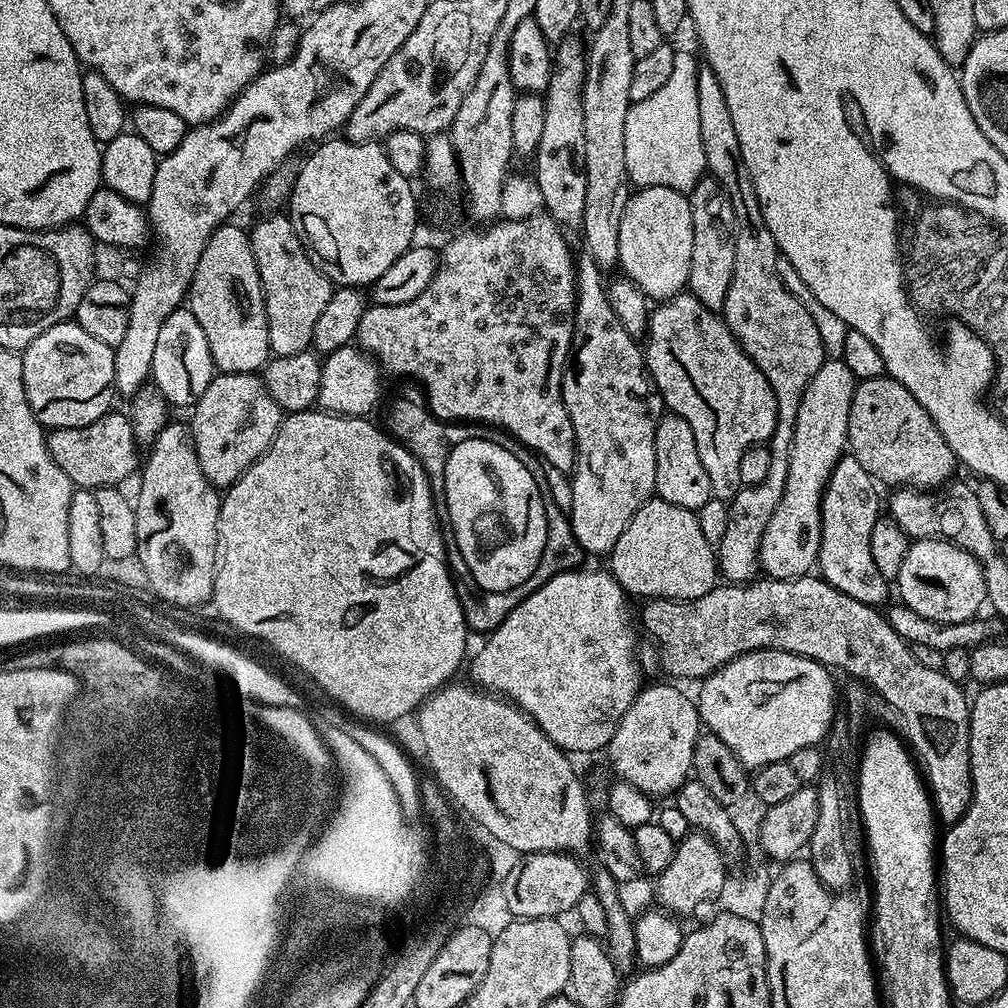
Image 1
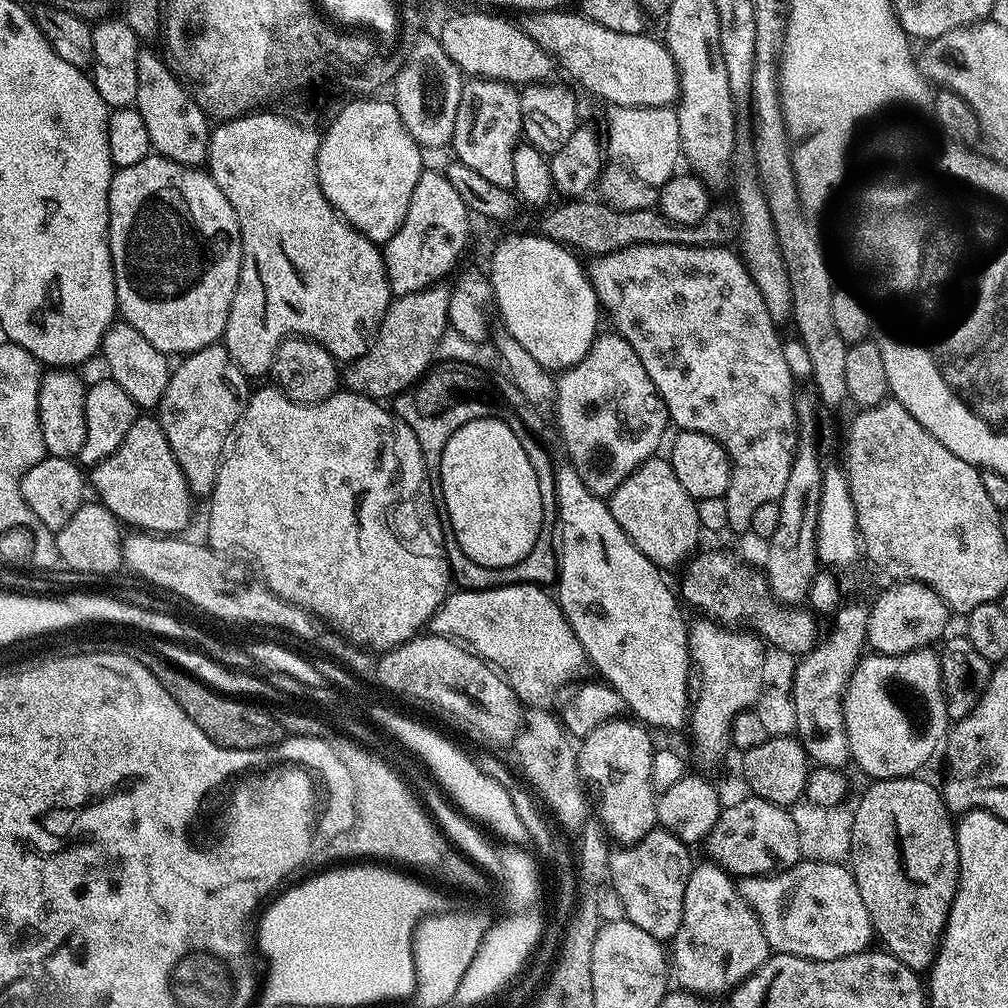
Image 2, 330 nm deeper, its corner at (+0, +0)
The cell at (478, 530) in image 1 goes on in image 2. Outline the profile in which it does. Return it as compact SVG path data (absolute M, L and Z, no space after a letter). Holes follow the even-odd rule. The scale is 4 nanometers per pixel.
M494 416L468 420L447 433L445 440L448 441L440 452L438 492L444 495L442 508L446 513L446 524L462 554L487 568L505 568L522 562L522 558L534 550L534 542L538 542L542 530L542 493L538 490L534 466L530 466L530 458L526 458L526 450L522 450L522 442L518 442L514 430L510 430L504 420Z

